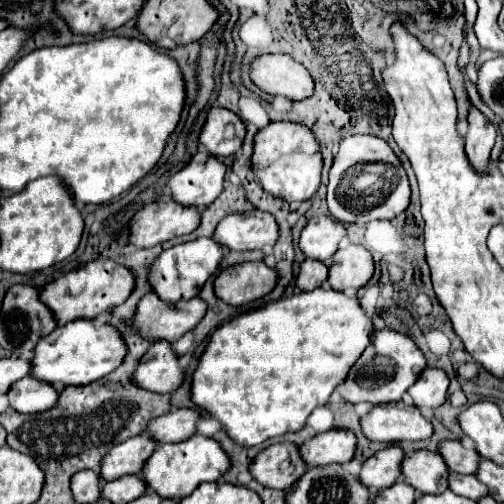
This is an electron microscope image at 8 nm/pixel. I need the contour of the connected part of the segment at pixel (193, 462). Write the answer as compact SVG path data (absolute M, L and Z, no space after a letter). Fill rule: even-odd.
M194 435L182 443L160 445L154 451L154 455L146 461L142 475L148 487L152 487L152 491L156 491L162 497L180 501L184 499L184 495L190 495L200 483L220 481L230 467L232 467L232 461L226 455L226 451L220 447L218 441L204 437L204 435Z

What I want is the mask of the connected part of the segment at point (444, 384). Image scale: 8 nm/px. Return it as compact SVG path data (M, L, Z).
M426 367L418 381L408 389L408 395L412 397L412 403L416 407L436 409L446 401L450 379L442 369Z

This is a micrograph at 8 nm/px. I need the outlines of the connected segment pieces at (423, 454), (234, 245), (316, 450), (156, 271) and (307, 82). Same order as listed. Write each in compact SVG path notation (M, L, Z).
M420 449L408 453L402 463L404 479L418 491L418 493L438 493L440 479L448 473L448 465L444 463L440 453L432 453L428 449Z
M246 211L224 217L214 233L222 245L230 251L250 251L262 247L274 247L278 239L278 223L274 215L266 211Z
M330 429L318 433L314 439L300 447L300 453L308 467L330 465L330 463L348 463L356 451L356 435L350 429Z
M200 237L200 239L188 241L188 243L176 245L172 249L166 249L150 267L150 275L148 275L150 285L152 285L154 293L168 303L192 299L200 293L202 285L218 271L218 265L226 253L228 253L226 247L220 247L220 243L216 243L214 239L208 239L208 237Z
M262 55L262 57L258 57L252 63L250 77L262 91L266 91L270 95L282 95L282 97L288 97L294 101L300 101L300 99L314 95L312 75L308 73L308 69L302 63L294 61L290 55Z

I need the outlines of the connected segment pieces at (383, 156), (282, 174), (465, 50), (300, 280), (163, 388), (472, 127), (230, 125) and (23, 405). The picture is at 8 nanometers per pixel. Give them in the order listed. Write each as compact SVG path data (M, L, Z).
M350 135L342 139L334 157L328 183L330 215L342 223L370 223L372 219L394 219L410 205L408 175L392 147L376 135Z
M290 121L270 123L256 133L252 171L254 175L258 175L262 189L272 193L274 197L280 197L288 203L306 201L320 187L320 171L322 171L320 145L306 125Z
M464 39L464 43L460 45L460 55L458 55L458 69L460 69L460 73L466 73L468 63L470 63L470 45Z
M306 259L300 265L300 273L296 277L296 285L304 291L312 291L316 287L322 287L328 281L328 265L320 263L316 259Z
M156 341L136 367L134 381L154 393L176 391L184 381L184 369L178 359L180 355L172 349L172 343Z
M476 109L468 111L468 133L466 133L466 155L474 169L484 171L490 159L490 151L494 147L496 129L494 125Z
M212 107L202 129L200 143L206 145L208 151L216 157L230 157L240 149L244 135L246 125L236 113L224 107Z
M24 377L12 385L8 391L10 405L20 413L40 413L48 407L56 407L56 399L60 399L60 389L50 383Z

